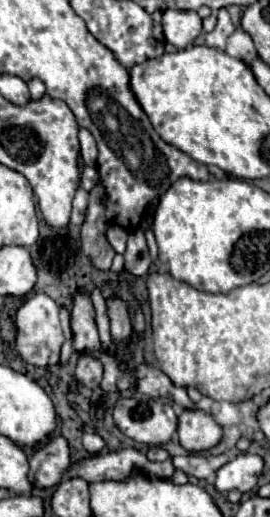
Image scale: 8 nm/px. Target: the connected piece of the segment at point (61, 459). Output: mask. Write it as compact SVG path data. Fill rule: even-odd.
M53 436L31 456L29 478L37 488L55 486L61 482L69 464L69 440L65 436Z

